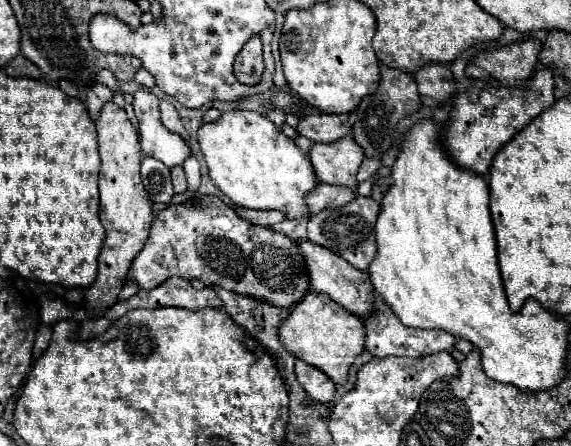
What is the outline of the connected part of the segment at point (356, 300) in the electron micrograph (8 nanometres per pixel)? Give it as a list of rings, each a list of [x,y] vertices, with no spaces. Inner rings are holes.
[[[302,240],[298,244],[302,248],[302,256],[306,260],[314,292],[330,296],[334,302],[338,302],[342,308],[346,308],[348,312],[352,312],[356,316],[366,316],[366,312],[370,312],[370,308],[374,308],[376,292],[374,292],[374,286],[370,284],[368,272],[354,270],[354,266],[350,266],[344,258],[336,256],[328,248],[322,248],[318,244],[310,244],[308,240]]]

